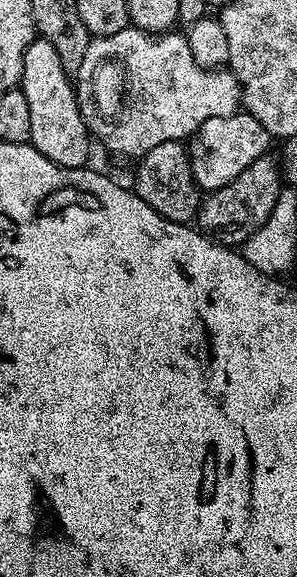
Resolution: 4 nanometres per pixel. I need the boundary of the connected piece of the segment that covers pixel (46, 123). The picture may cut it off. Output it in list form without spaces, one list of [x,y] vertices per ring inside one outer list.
[[[36,38],[25,50],[21,87],[25,98],[29,98],[30,147],[45,154],[51,164],[62,168],[84,167],[90,161],[87,159],[91,156],[93,136],[81,118],[75,85],[64,70],[57,49],[47,40]]]

